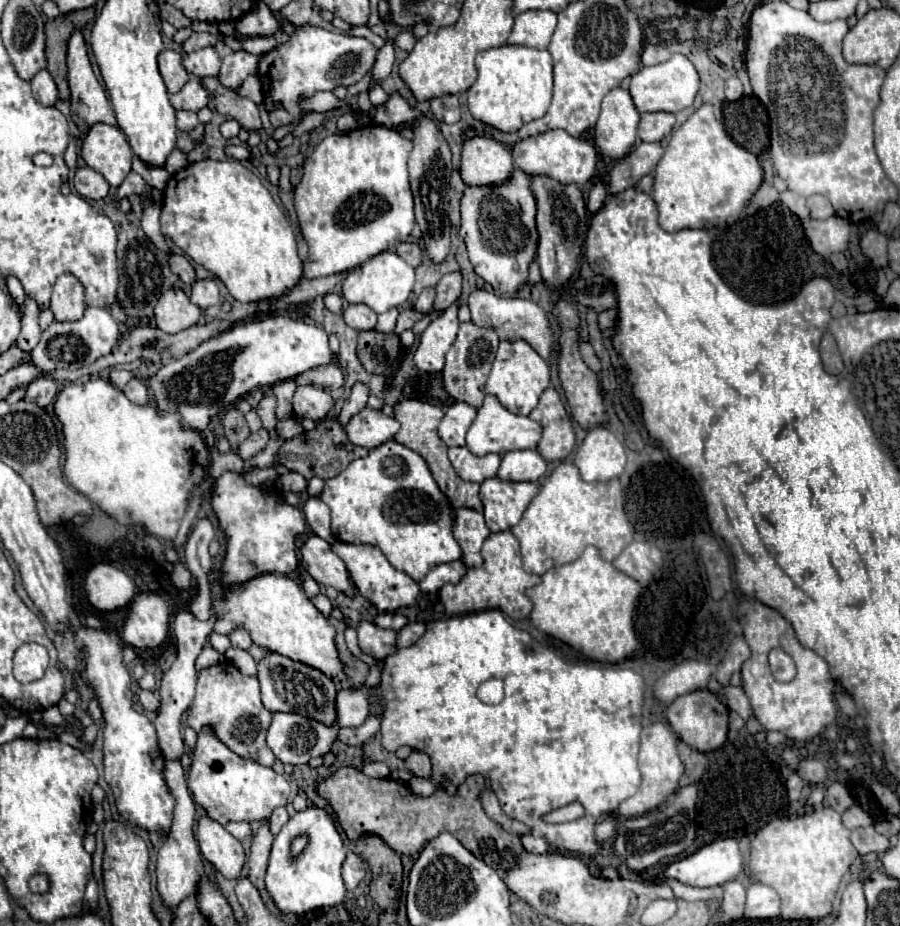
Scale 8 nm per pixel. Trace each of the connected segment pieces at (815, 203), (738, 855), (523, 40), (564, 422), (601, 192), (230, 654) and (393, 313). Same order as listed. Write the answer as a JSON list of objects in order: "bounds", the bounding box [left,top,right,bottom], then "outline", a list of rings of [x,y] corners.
[{"bounds":[808,196,834,220],"outline":[[[810,196],[808,198],[808,206],[810,206],[810,212],[812,212],[812,218],[824,220],[824,218],[834,216],[832,204],[824,196]]]},{"bounds":[664,838,744,886],"outline":[[[734,838],[716,840],[698,852],[672,862],[664,876],[676,878],[686,886],[722,886],[744,872],[744,856]]]},{"bounds":[508,10,556,48],"outline":[[[528,10],[516,16],[516,24],[508,38],[508,44],[520,44],[530,48],[548,48],[556,28],[556,14],[550,10]]]},{"bounds":[530,388,576,462],"outline":[[[554,388],[544,390],[530,418],[540,422],[544,428],[542,440],[538,442],[538,452],[548,462],[564,460],[574,448],[576,436],[574,436],[574,428],[570,422],[570,414],[566,412],[560,394]]]},{"bounds":[588,182,608,214],"outline":[[[596,182],[596,184],[590,186],[590,190],[588,190],[588,210],[592,214],[600,210],[600,206],[604,204],[606,194],[608,194],[608,188],[606,188],[604,182]]]},{"bounds":[224,648,256,676],"outline":[[[228,648],[224,652],[224,658],[228,662],[232,662],[242,674],[250,674],[250,676],[256,676],[256,662],[250,654],[244,654],[240,648]]]},{"bounds":[376,308,398,332],"outline":[[[390,308],[390,310],[382,312],[382,314],[378,316],[376,330],[378,330],[378,332],[392,332],[394,326],[396,326],[396,318],[398,318],[398,310],[396,310],[396,308]]]}]

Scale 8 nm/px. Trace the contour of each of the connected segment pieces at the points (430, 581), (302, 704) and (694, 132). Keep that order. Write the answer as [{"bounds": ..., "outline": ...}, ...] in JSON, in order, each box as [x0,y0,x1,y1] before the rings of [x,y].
[{"bounds":[420,560,466,592],"outline":[[[456,560],[456,562],[450,562],[450,564],[440,564],[436,568],[430,570],[430,574],[420,580],[420,588],[422,592],[438,592],[446,582],[460,582],[462,576],[466,574],[466,564],[462,560]]]},{"bounds":[258,652,336,726],"outline":[[[268,652],[258,662],[258,682],[260,682],[260,690],[262,690],[262,704],[266,706],[266,710],[270,710],[270,712],[296,712],[296,714],[320,720],[326,726],[334,724],[334,720],[336,720],[336,708],[334,708],[336,686],[320,670],[308,668],[304,664],[290,660],[290,658]]]},{"bounds":[654,104,762,232],"outline":[[[702,104],[670,138],[668,148],[654,172],[654,202],[658,206],[658,224],[676,232],[682,228],[708,228],[718,222],[736,216],[750,202],[758,186],[762,184],[762,166],[758,158],[740,148],[724,130],[724,126],[714,118],[712,104]]]}]

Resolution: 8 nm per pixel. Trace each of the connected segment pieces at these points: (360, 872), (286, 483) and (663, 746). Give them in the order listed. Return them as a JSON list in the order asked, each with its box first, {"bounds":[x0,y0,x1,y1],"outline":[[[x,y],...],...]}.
[{"bounds":[342,852,366,890],"outline":[[[348,852],[346,860],[344,860],[344,868],[342,868],[346,888],[354,890],[360,884],[360,880],[364,878],[364,874],[366,874],[366,870],[364,870],[362,858],[358,854],[354,854],[354,852]]]},{"bounds":[278,472,306,494],"outline":[[[288,472],[288,474],[282,474],[280,476],[280,480],[278,480],[278,484],[280,484],[280,488],[284,490],[284,492],[296,492],[296,494],[302,494],[304,490],[306,490],[306,478],[304,476],[300,476],[300,474],[296,474],[296,472]]]},{"bounds":[618,724,684,818],"outline":[[[650,724],[646,728],[642,728],[642,736],[640,736],[640,754],[638,754],[638,764],[640,764],[640,772],[642,772],[642,784],[638,788],[638,792],[634,796],[630,796],[628,800],[624,800],[618,808],[618,814],[630,818],[630,816],[642,816],[654,808],[658,808],[658,804],[662,804],[662,800],[666,800],[666,796],[670,796],[670,792],[674,792],[678,788],[678,780],[684,774],[684,764],[678,756],[676,750],[676,734],[664,726],[664,724]]]}]

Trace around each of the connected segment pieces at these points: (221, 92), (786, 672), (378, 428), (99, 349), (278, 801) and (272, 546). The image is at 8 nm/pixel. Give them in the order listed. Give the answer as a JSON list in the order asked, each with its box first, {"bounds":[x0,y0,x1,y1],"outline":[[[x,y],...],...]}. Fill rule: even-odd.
[{"bounds":[200,76,262,130],"outline":[[[214,76],[200,78],[200,80],[202,80],[202,86],[214,96],[216,112],[232,116],[234,120],[238,120],[238,122],[240,122],[244,128],[248,128],[248,130],[258,130],[258,128],[262,128],[260,114],[258,114],[258,106],[256,106],[252,100],[242,98],[238,92],[224,88],[224,86],[220,84],[220,80],[214,78]]]},{"bounds":[768,648,796,682],"outline":[[[774,648],[768,658],[770,658],[770,668],[772,668],[772,674],[776,680],[790,682],[796,676],[794,660],[782,648]]]},{"bounds":[346,408,400,450],"outline":[[[364,408],[346,426],[346,434],[352,444],[364,446],[368,450],[378,448],[380,444],[388,442],[394,438],[394,434],[400,430],[400,424],[386,416],[382,410],[372,410]]]},{"bounds":[32,306,118,372],"outline":[[[98,306],[86,308],[84,316],[76,322],[52,322],[44,332],[38,342],[38,346],[32,350],[32,362],[42,368],[44,372],[52,372],[58,368],[66,370],[78,370],[82,366],[94,364],[98,358],[110,354],[110,350],[118,344],[118,324],[114,318]]]},{"bounds":[188,728,290,826],"outline":[[[210,728],[198,732],[196,750],[192,752],[192,766],[188,776],[188,788],[206,814],[218,820],[222,826],[228,822],[254,822],[268,820],[274,808],[286,806],[290,784],[284,776],[276,774],[272,768],[258,764],[256,760],[242,758],[226,748]]]},{"bounds":[212,472,306,588],"outline":[[[238,472],[214,478],[212,510],[226,536],[226,556],[220,568],[222,588],[246,584],[262,574],[292,574],[298,568],[298,540],[306,534],[304,512],[290,506],[280,492],[250,486]]]}]

